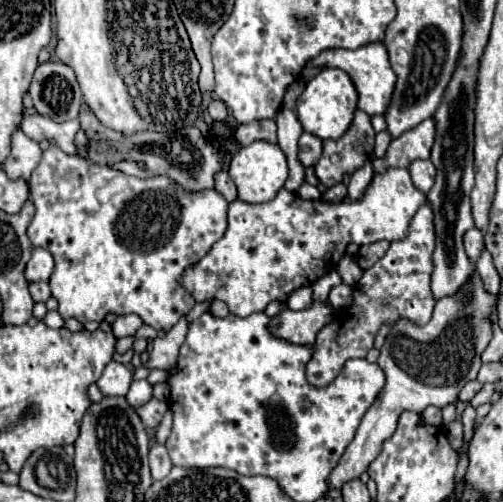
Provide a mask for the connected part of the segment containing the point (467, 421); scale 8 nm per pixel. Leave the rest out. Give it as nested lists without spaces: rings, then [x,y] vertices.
[[[467,405],[467,407],[465,407],[465,411],[463,411],[463,417],[461,417],[463,427],[465,427],[465,445],[463,445],[461,453],[465,451],[465,447],[467,447],[467,443],[469,443],[469,437],[471,437],[471,427],[473,427],[473,419],[475,419],[475,409],[471,409],[471,405]]]

